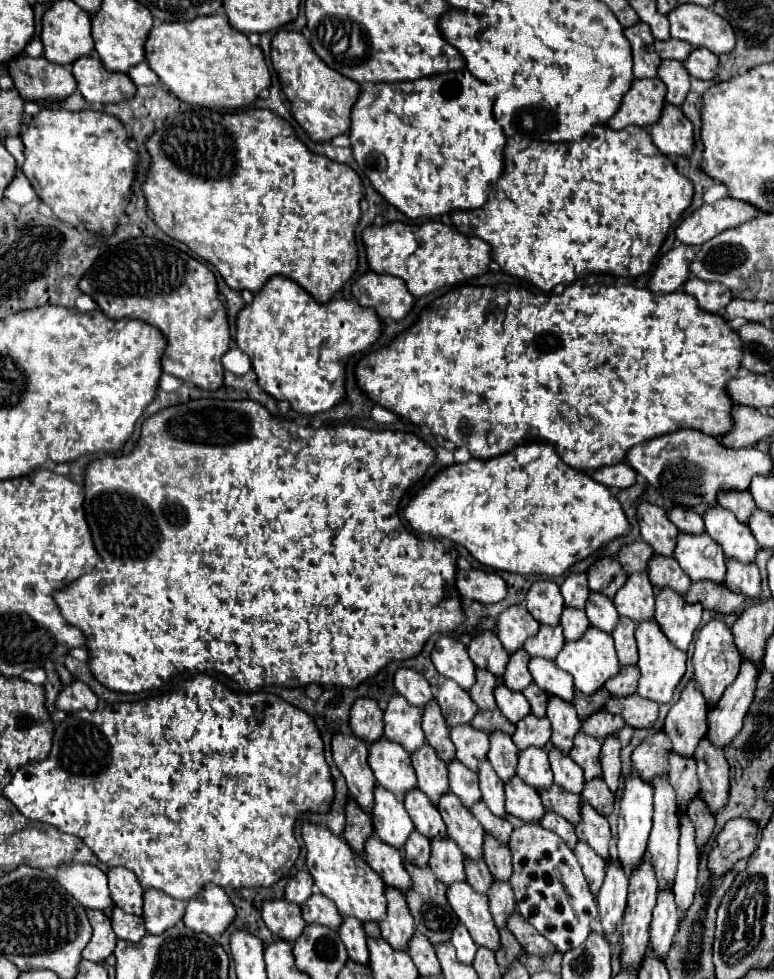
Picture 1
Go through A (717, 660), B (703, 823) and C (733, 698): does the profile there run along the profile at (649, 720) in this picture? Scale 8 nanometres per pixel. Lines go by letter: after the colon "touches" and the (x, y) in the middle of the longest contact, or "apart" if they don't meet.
A: apart
B: apart
C: apart

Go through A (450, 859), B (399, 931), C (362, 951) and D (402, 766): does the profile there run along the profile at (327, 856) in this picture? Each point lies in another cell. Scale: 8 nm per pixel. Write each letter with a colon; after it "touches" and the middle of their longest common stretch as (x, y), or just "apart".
A: apart
B: touches (386, 907)
C: touches (355, 918)
D: apart

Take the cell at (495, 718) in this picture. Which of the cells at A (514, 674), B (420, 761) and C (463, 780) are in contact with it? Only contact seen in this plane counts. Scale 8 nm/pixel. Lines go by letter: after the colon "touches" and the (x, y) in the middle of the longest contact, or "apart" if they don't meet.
A: apart
B: apart
C: apart

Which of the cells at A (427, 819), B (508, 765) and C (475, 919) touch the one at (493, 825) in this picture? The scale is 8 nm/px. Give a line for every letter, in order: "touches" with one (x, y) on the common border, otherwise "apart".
A: apart
B: apart
C: apart

